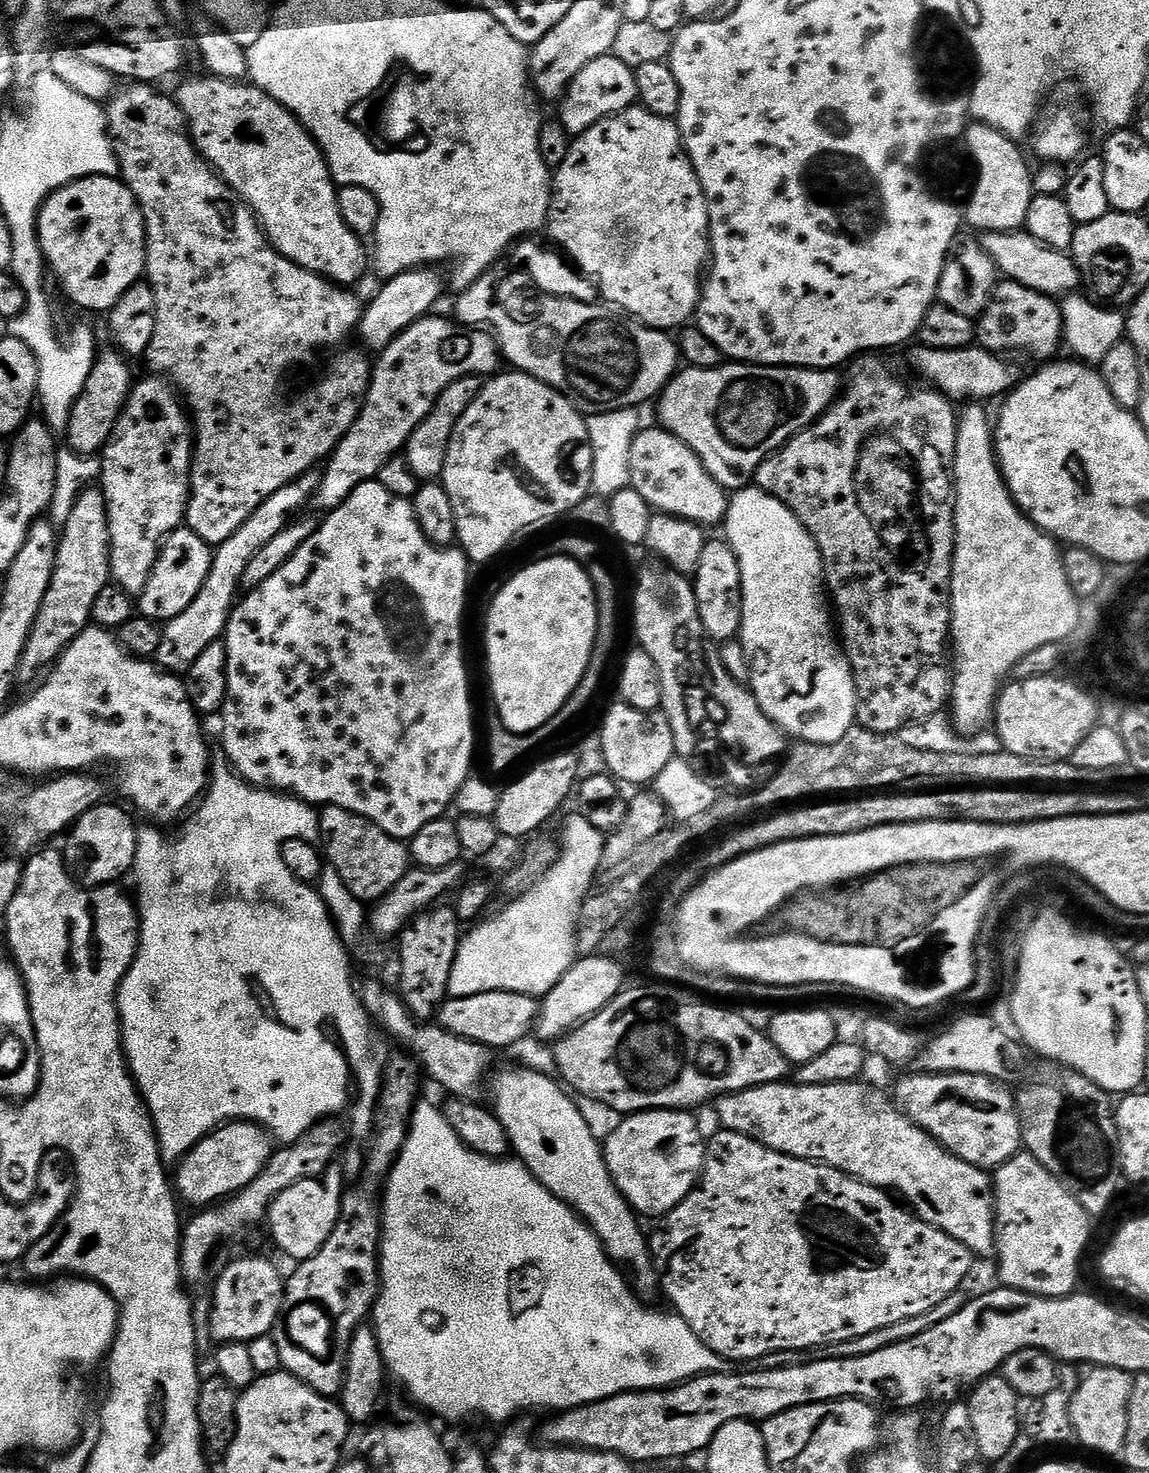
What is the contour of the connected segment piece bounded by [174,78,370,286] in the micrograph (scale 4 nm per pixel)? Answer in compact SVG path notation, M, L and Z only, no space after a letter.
M203 78L204 80L188 80L181 86L177 92L174 92L174 99L183 110L185 118L190 125L190 135L192 143L195 144L200 155L204 157L204 161L210 165L214 171L229 184L236 195L244 201L252 210L252 215L260 221L261 229L268 238L268 243L272 247L277 248L287 260L293 260L298 266L302 266L306 270L316 272L325 280L331 280L332 283L341 286L356 286L360 279L364 276L364 271L369 271L370 256L364 253L365 241L361 237L356 236L346 226L346 222L342 222L342 214L338 210L338 191L337 185L334 183L332 174L328 170L328 164L324 161L324 154L320 151L320 147L313 140L303 124L297 120L296 116L290 110L286 110L286 106L282 106L274 98L270 98L270 94L266 94L262 89L256 87L251 82L237 82L235 80L217 80L215 78Z

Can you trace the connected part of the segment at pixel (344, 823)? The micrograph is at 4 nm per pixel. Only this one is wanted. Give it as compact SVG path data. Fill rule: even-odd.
M329 804L318 812L321 824L319 847L326 864L338 872L347 890L363 902L380 900L408 873L410 848L407 843L388 836L374 822L346 810L342 806Z

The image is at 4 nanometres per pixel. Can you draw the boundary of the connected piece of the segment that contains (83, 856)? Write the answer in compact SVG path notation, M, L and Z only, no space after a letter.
M95 804L68 829L63 837L62 855L68 872L85 888L103 888L115 885L124 875L133 871L136 862L135 824L116 804Z

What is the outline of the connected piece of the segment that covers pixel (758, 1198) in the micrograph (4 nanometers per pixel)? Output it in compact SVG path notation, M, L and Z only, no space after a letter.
M719 1131L707 1141L704 1170L696 1187L674 1211L663 1217L664 1229L656 1237L654 1235L651 1237L650 1247L658 1273L659 1287L662 1292L664 1288L669 1302L676 1307L673 1308L675 1315L682 1317L686 1326L694 1330L696 1337L706 1346L710 1346L710 1350L714 1350L714 1354L718 1354L726 1362L732 1360L759 1362L763 1356L770 1354L823 1350L831 1344L862 1338L862 1334L874 1334L874 1330L894 1326L894 1322L906 1322L906 1318L918 1318L918 1314L934 1310L938 1302L946 1302L950 1294L959 1292L965 1287L964 1279L971 1274L974 1263L970 1249L962 1246L962 1242L950 1238L950 1234L921 1220L915 1211L907 1207L899 1208L885 1189L864 1184L837 1168L831 1168L829 1164L799 1160L776 1152L759 1140L752 1140L740 1132Z

